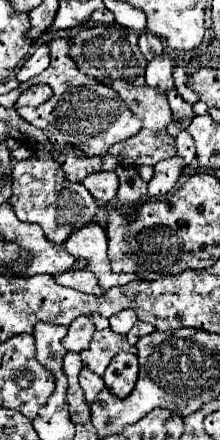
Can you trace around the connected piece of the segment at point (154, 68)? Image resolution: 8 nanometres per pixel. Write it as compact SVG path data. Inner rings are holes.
M164 51L160 57L156 57L154 61L148 63L148 67L146 67L146 85L160 91L162 95L172 91L172 85L174 85L172 67L174 65L176 65L174 59L168 55L168 51Z

